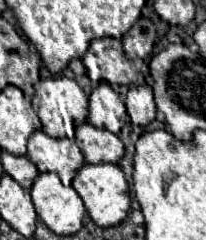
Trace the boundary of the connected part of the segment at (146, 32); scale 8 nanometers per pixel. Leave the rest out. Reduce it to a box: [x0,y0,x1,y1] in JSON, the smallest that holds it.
[123,17,155,59]

